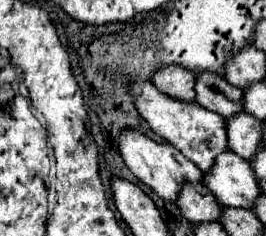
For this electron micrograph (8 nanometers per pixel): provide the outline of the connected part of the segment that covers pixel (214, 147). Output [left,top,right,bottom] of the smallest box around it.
[130,83,228,173]

